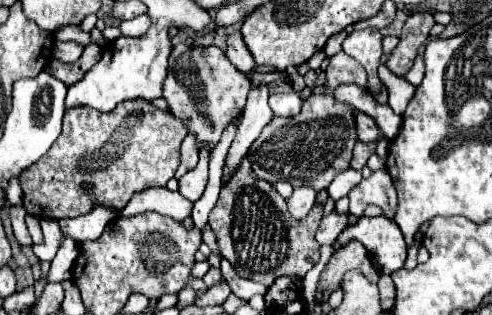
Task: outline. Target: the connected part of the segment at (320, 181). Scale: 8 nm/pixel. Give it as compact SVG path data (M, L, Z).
M339 51L331 57L325 75L325 93L313 93L309 99L305 99L297 117L273 117L273 121L249 147L247 157L259 179L269 183L289 181L295 187L307 185L319 193L327 189L341 171L349 169L353 147L357 143L355 109L337 101L333 93L339 85L345 83L357 83L361 89L367 89L367 71L353 57L345 55L345 51Z

